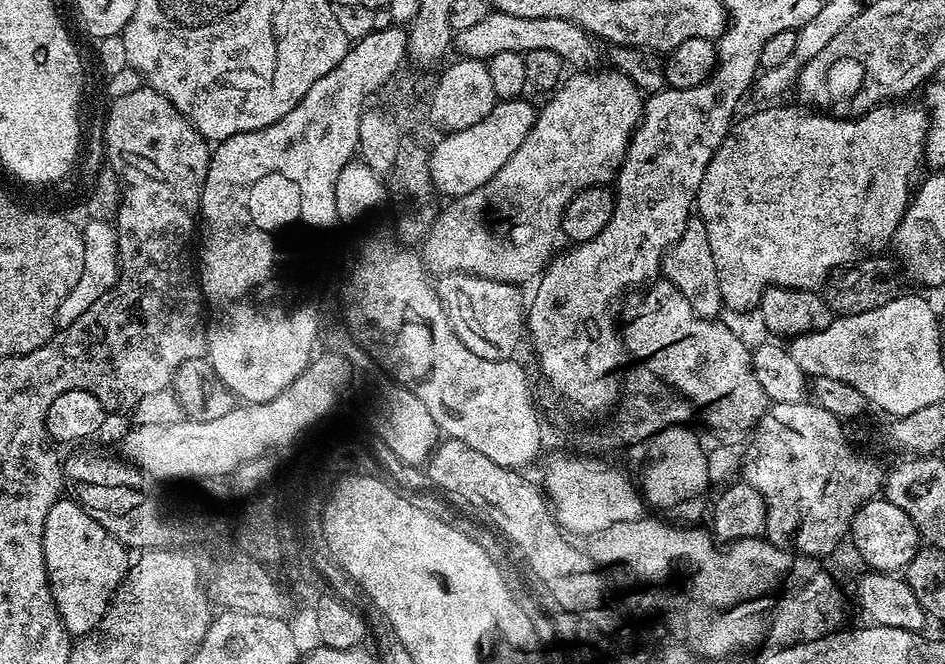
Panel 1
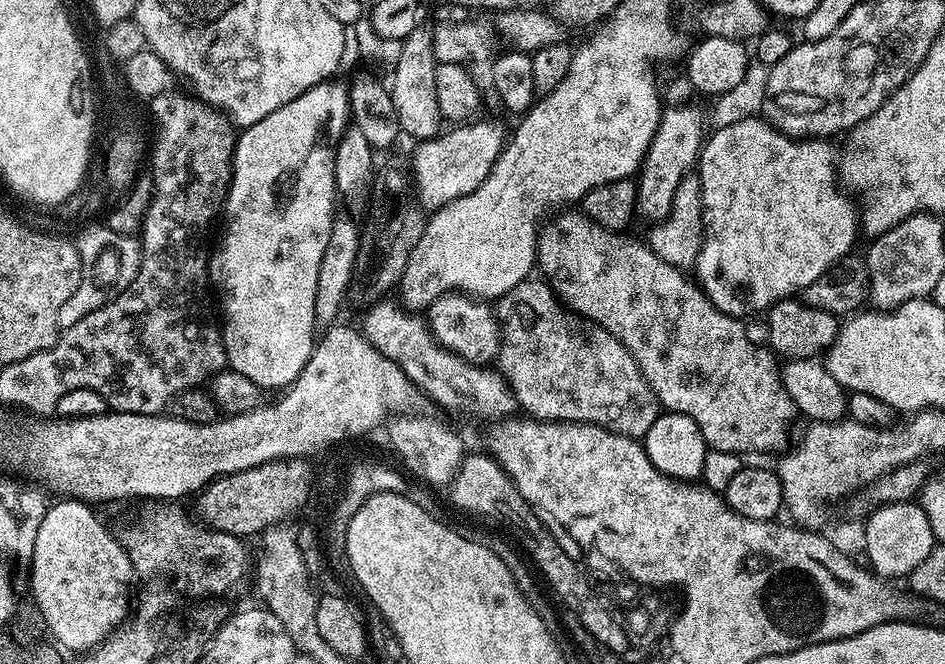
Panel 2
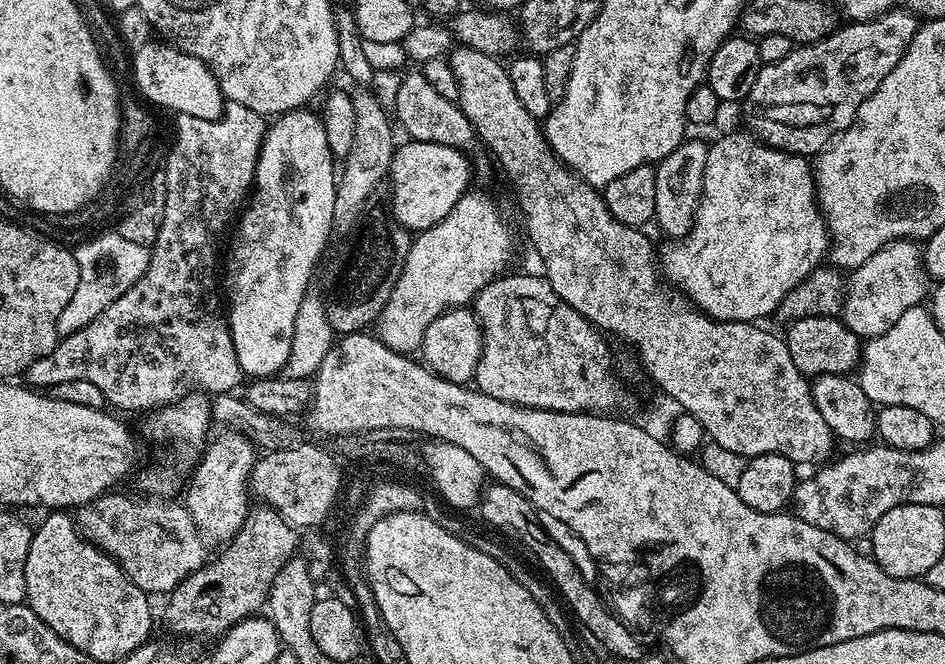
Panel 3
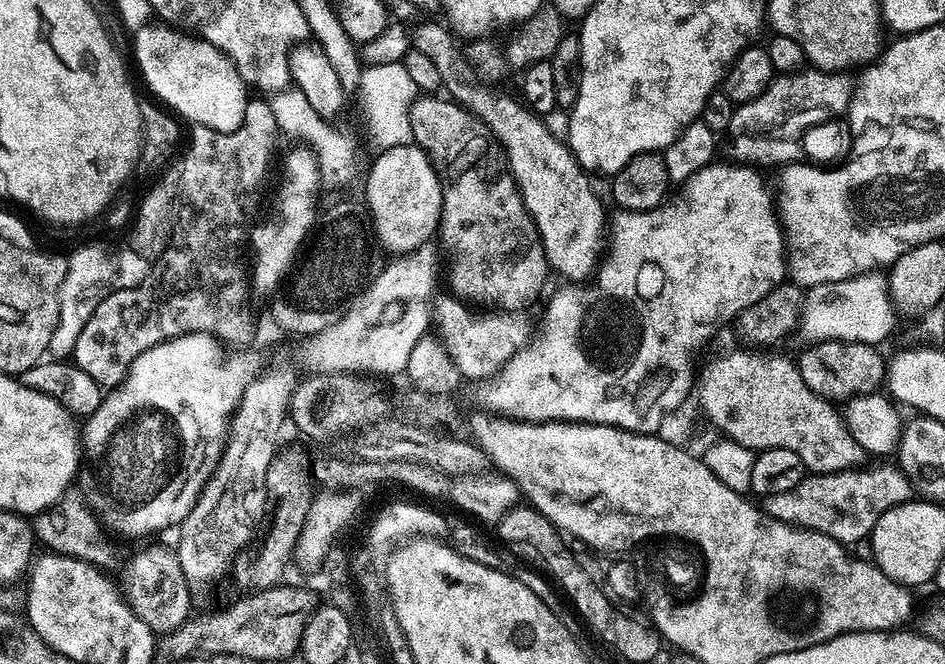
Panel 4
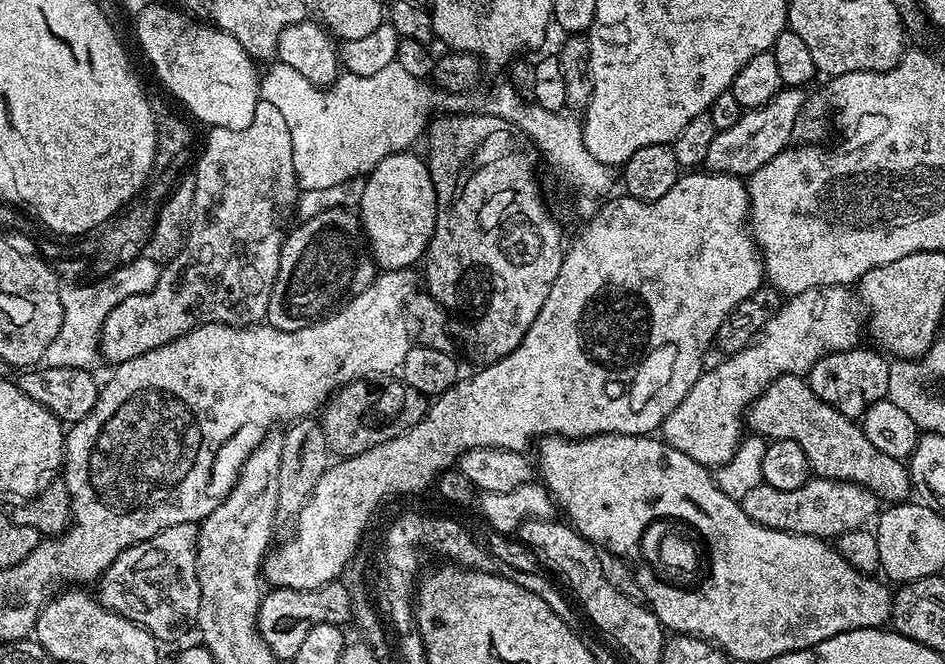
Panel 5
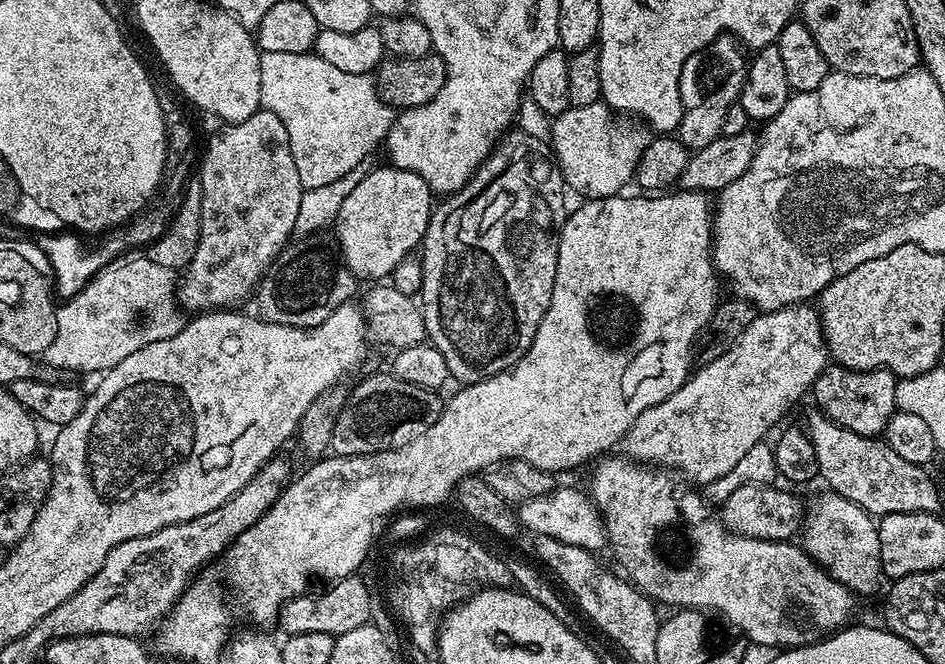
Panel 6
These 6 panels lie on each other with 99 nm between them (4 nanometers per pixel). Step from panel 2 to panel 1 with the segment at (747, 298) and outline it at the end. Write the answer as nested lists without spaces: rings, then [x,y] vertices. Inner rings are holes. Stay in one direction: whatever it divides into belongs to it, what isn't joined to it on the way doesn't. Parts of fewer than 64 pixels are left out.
[[[885,102],[877,104],[862,116],[845,118],[825,114],[820,110],[808,110],[804,113],[800,108],[772,108],[776,106],[760,106],[757,112],[749,116],[741,115],[732,125],[727,138],[714,150],[714,158],[710,158],[710,166],[706,166],[706,174],[702,174],[702,186],[696,195],[694,205],[698,219],[706,226],[706,234],[710,242],[710,254],[714,254],[714,266],[718,270],[720,283],[720,303],[732,312],[748,312],[757,307],[760,296],[773,284],[783,288],[797,288],[798,290],[816,290],[831,276],[835,268],[842,268],[851,264],[857,258],[864,258],[873,251],[875,244],[893,243],[898,226],[906,214],[910,203],[910,189],[912,179],[925,163],[924,146],[928,143],[929,113],[923,107],[912,102]]]

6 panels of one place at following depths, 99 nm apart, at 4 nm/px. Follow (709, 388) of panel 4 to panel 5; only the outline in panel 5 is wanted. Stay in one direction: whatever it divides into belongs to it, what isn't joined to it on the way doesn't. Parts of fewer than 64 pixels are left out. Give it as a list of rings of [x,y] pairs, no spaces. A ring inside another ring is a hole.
[[[780,376],[764,393],[755,400],[746,413],[746,424],[755,435],[771,442],[789,440],[802,446],[802,454],[806,454],[808,466],[817,477],[826,480],[848,480],[852,484],[860,484],[884,502],[904,502],[913,495],[912,479],[908,476],[905,461],[890,458],[890,454],[882,454],[878,446],[870,446],[870,438],[866,438],[863,427],[853,422],[834,406],[822,402],[814,390],[810,390],[804,376]]]

